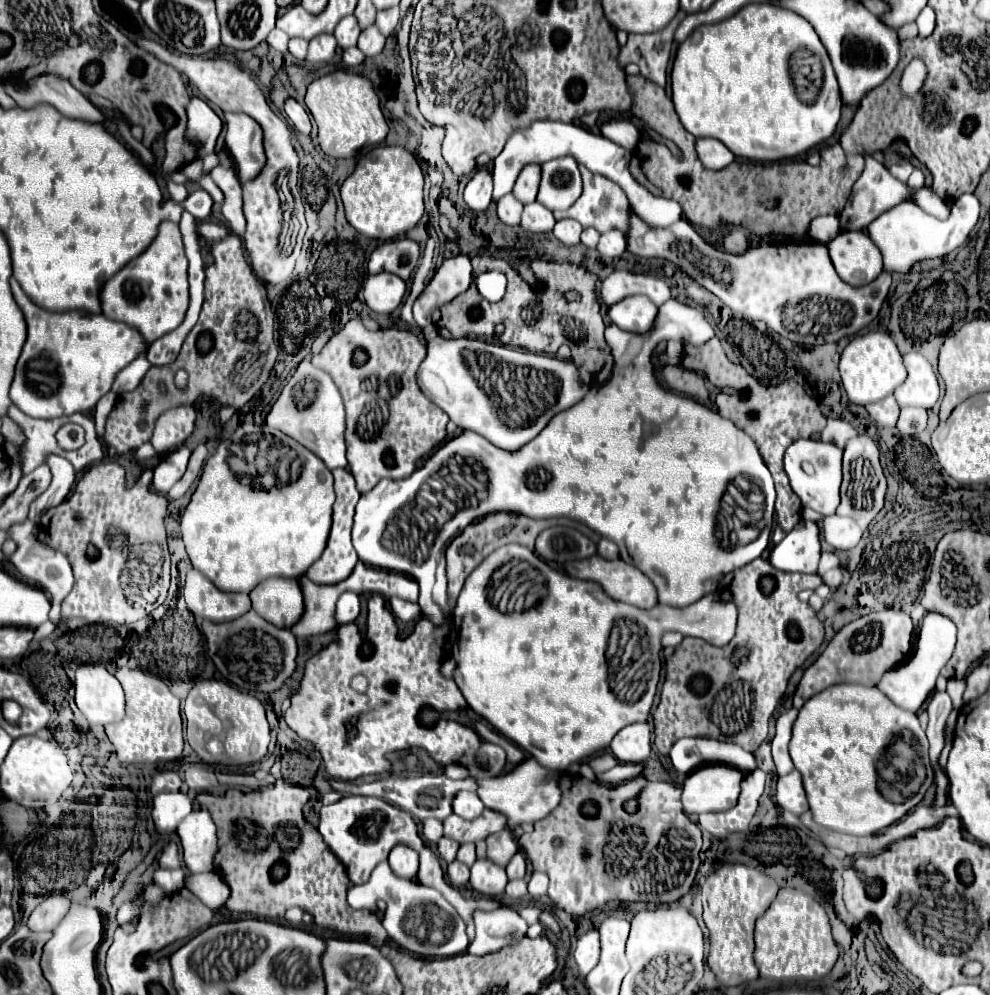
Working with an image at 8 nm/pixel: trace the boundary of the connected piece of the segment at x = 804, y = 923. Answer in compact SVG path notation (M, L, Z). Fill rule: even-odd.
M781 889L755 925L755 965L765 979L821 979L837 961L825 909L799 889Z

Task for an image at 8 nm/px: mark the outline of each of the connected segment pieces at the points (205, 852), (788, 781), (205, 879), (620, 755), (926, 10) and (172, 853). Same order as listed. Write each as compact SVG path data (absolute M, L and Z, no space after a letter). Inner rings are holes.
M205 807L191 811L179 825L177 835L181 845L201 845L201 861L213 861L217 849L215 823Z
M791 771L789 775L779 777L779 781L777 781L777 803L781 805L781 809L791 811L795 815L809 811L805 789L801 783L801 773Z
M193 873L185 877L185 887L197 895L211 911L225 907L231 891L217 873Z
M647 723L623 727L615 735L611 749L621 763L645 763L651 755L651 727Z
M925 6L917 17L917 23L920 24L923 32L927 31L927 26L930 26L930 34L935 28L935 13L931 7Z
M169 843L163 849L163 855L159 857L159 867L161 869L179 869L181 861L179 861L179 853L177 853L177 845Z

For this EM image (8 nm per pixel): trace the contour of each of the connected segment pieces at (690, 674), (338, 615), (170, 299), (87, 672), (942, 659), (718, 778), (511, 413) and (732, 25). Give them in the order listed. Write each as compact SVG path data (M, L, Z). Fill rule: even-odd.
M761 557L733 571L729 589L735 605L739 607L739 623L731 643L725 647L713 647L701 639L685 637L665 661L661 701L653 713L655 747L661 755L667 755L673 743L681 737L729 741L751 753L759 749L767 739L769 717L783 697L791 675L823 643L823 623L815 617L809 603L803 603L797 597L797 593L809 585L821 585L821 577L781 573ZM765 575L773 575L777 581L771 595L763 595L759 585ZM789 623L799 627L799 641L791 641L787 637Z
M343 593L337 601L337 607L335 607L335 623L337 625L345 625L345 623L351 623L355 621L359 615L359 597L357 593Z
M163 221L149 249L105 283L101 289L101 307L105 317L139 329L149 343L157 341L165 333L171 333L183 323L189 307L189 283L187 257L177 223Z
M81 665L77 669L75 703L93 725L117 723L125 715L121 683L103 665Z
M927 613L923 623L921 623L917 649L915 649L913 657L903 667L897 667L897 669L891 669L889 673L885 673L883 679L879 681L877 689L881 689L881 693L885 693L897 707L907 709L911 713L917 713L919 707L923 705L923 701L927 699L927 695L935 689L935 681L939 677L939 671L945 667L945 663L953 655L955 637L957 637L957 627L949 617L939 615L939 613Z
M707 765L693 771L683 783L683 811L701 815L737 805L741 781L741 771L727 765Z
M437 337L429 341L427 357L419 367L417 381L421 391L439 405L457 427L473 431L505 451L519 451L525 447L545 429L553 415L573 407L587 393L587 387L579 381L579 373L571 361L523 353L511 347L505 349L479 339ZM467 353L473 353L469 357L471 361L467 361Z
M751 3L727 21L697 27L677 49L671 81L671 98L675 111L689 133L693 133L695 137L719 139L733 155L753 161L781 161L799 157L811 147L827 141L835 133L841 117L841 95L837 79L817 33L801 15L769 3ZM801 47L811 51L815 49L815 53L823 55L821 67L825 71L825 79L821 85L821 95L817 95L815 103L811 105L803 103L797 97L789 73L789 57Z

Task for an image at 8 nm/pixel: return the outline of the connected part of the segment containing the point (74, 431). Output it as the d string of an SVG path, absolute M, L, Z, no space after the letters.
M67 423L57 431L57 441L63 449L79 449L85 443L83 435L85 435L85 431L79 425Z

